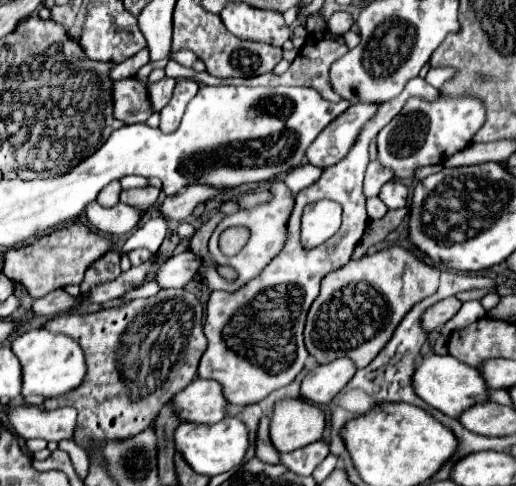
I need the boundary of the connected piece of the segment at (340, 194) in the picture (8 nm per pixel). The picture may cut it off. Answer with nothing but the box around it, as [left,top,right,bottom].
[198,76,440,406]

